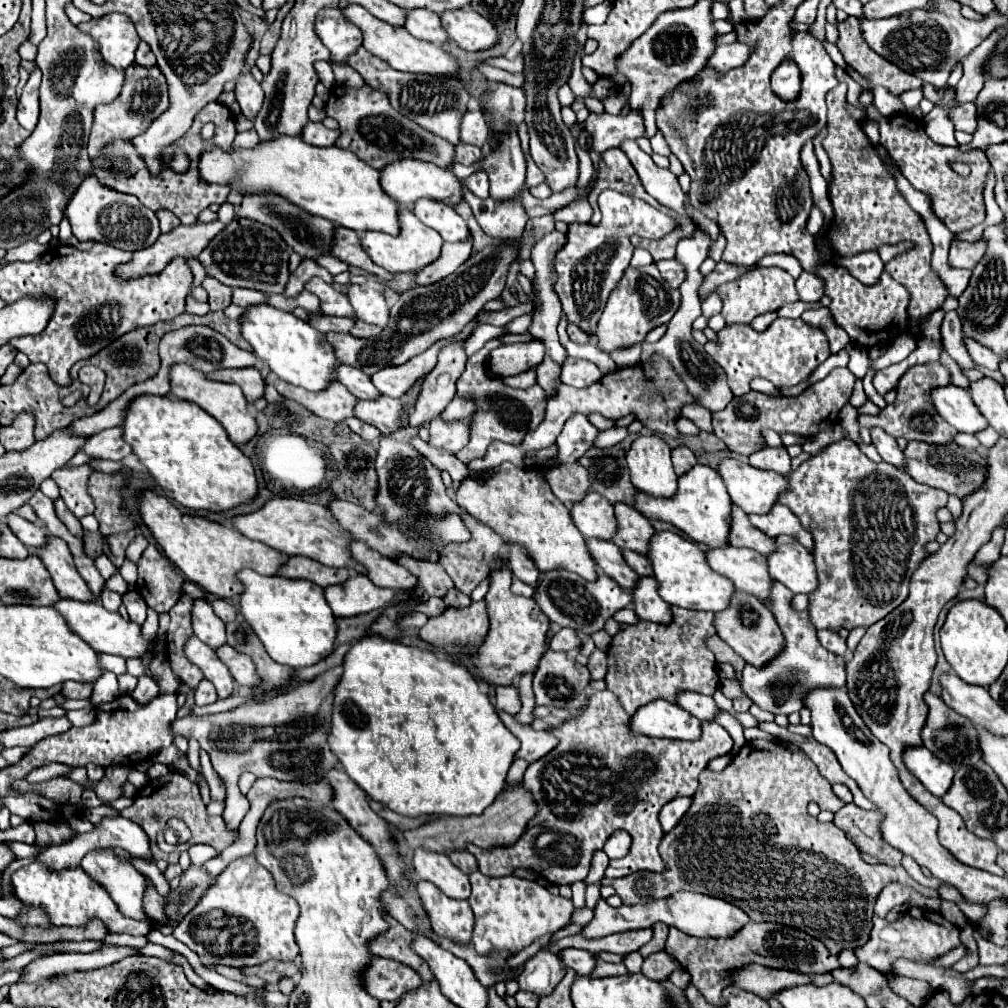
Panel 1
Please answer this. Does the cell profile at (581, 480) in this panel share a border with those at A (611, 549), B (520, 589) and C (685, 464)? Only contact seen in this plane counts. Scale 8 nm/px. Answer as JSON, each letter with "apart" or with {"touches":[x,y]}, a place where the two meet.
{"A":"apart","B":"apart","C":"apart"}

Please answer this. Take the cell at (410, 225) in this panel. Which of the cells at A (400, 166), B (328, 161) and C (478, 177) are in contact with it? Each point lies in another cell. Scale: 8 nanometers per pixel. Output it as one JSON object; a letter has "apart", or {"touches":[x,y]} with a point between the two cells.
{"A":{"touches":[405,206]},"B":{"touches":[384,231]},"C":"apart"}

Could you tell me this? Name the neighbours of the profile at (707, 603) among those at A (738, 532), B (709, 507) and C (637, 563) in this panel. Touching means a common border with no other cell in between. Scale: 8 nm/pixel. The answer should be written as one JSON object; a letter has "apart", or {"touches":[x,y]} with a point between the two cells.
{"A":"apart","B":{"touches":[689,538]},"C":{"touches":[650,564]}}

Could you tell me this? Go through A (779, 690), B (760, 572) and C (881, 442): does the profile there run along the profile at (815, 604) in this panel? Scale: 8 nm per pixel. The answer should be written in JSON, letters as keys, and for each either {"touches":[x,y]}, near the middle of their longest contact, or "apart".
{"A":{"touches":[810,621]},"B":"apart","C":{"touches":[892,464]}}

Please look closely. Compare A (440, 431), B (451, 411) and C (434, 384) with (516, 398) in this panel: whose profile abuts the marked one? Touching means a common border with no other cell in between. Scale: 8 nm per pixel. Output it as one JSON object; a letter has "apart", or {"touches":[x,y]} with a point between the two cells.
{"A":{"touches":[468,439]},"B":{"touches":[470,400]},"C":{"touches":[459,377]}}

